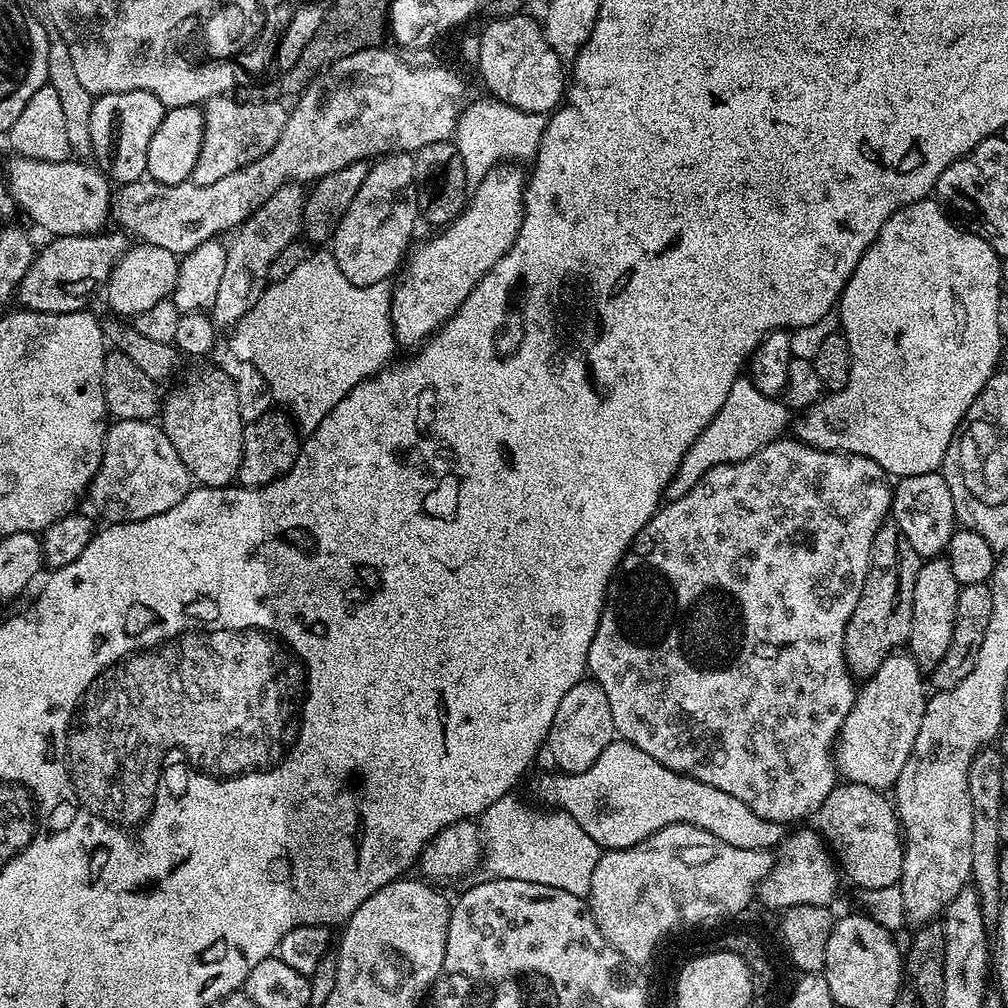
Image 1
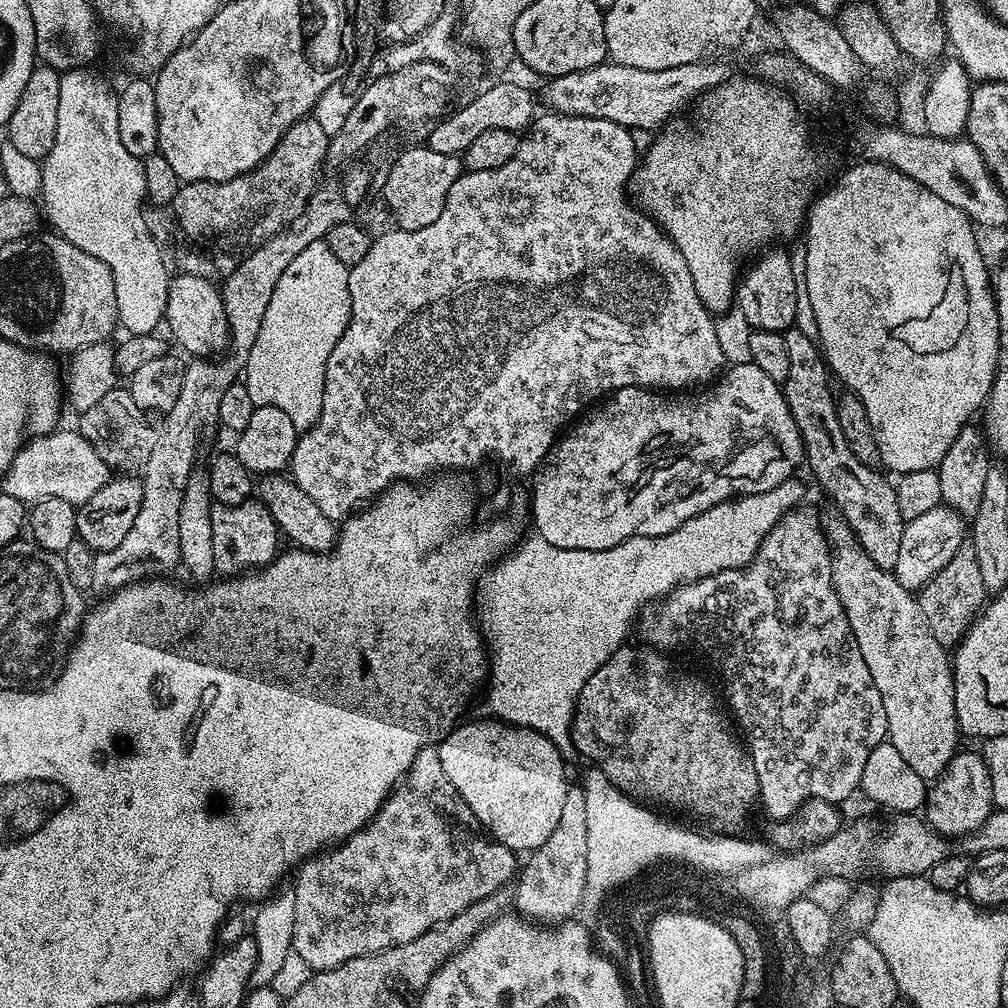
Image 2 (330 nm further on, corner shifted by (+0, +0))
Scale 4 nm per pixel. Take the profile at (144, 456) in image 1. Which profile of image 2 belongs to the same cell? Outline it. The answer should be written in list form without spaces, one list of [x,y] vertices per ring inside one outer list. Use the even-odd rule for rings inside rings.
[[[60,431],[40,434],[44,436],[37,440],[29,439],[25,443],[2,478],[3,495],[25,502],[62,498],[62,502],[79,506],[94,498],[94,494],[98,494],[98,490],[108,484],[110,469],[106,462],[102,462],[102,458],[98,458],[98,450],[94,450],[94,446],[90,446],[90,442],[79,431]]]

